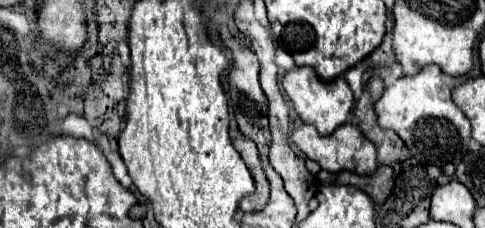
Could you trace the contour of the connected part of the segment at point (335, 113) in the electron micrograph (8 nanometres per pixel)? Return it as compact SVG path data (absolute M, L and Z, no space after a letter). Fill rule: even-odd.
M296 67L284 75L282 87L284 87L286 95L290 97L294 111L300 115L300 119L308 125L314 125L320 135L330 135L340 125L344 125L354 107L354 95L344 77L336 77L334 81L324 83L318 79L318 75L312 69Z

